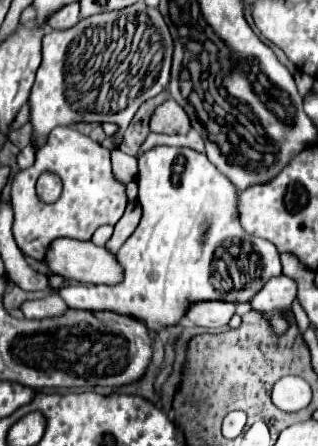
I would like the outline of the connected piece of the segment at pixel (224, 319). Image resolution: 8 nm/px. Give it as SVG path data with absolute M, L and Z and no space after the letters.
M219 301L195 303L195 307L191 307L191 311L187 311L187 319L193 325L211 327L211 329L225 327L233 315L235 315L235 305L233 303L219 303Z

